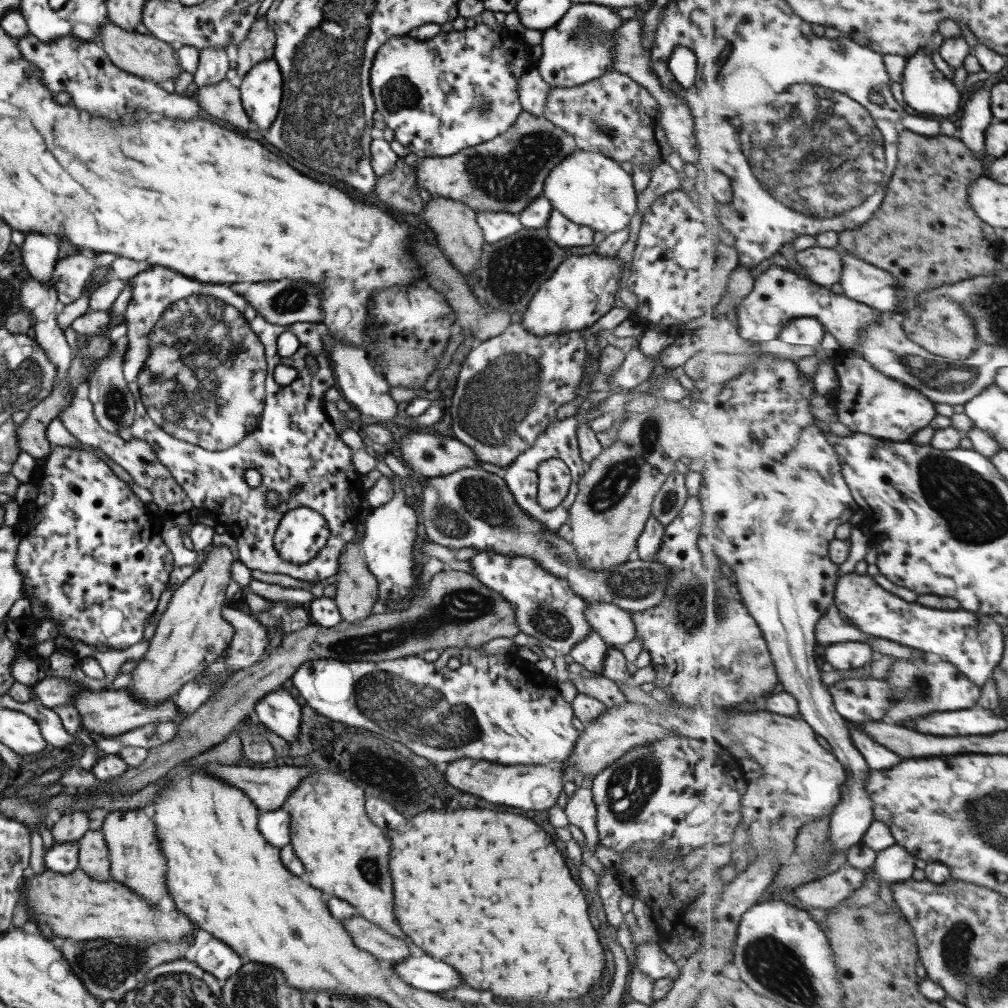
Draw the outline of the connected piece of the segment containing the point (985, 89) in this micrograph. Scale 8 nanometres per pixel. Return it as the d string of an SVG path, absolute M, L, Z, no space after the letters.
M986 83L965 99L960 118L960 139L968 144L979 160L983 160L987 153L986 133L994 117L991 97L991 84Z

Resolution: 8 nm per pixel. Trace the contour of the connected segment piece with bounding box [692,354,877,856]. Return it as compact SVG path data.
M764 354L763 357L758 356L758 358L760 358L760 360L755 365L752 365L749 371L743 372L741 376L729 380L727 384L721 387L714 388L701 377L698 378L695 384L695 387L699 391L698 412L704 432L709 434L714 432L717 441L715 452L713 450L704 451L704 454L692 465L692 489L699 499L699 504L701 505L700 509L703 513L703 526L699 528L698 538L701 543L705 543L706 554L713 554L713 551L717 552L718 558L721 559L722 564L725 564L728 572L732 574L739 585L739 590L741 591L741 595L743 595L743 599L745 599L748 610L753 615L753 618L757 620L757 623L760 624L761 630L764 632L764 637L768 641L768 647L772 652L773 660L776 663L776 670L784 690L787 693L793 694L798 700L800 708L799 716L808 721L808 723L816 729L817 734L821 735L829 742L832 751L836 754L837 758L839 758L841 764L845 764L845 768L849 771L849 780L845 783L843 800L836 806L836 812L830 820L833 844L831 854L842 852L842 854L847 856L849 850L852 850L857 844L863 842L864 836L868 833L868 829L872 827L873 822L877 819L876 804L874 804L872 796L869 795L868 788L865 787L867 778L869 778L869 763L867 763L867 759L865 759L863 753L857 749L856 744L853 743L852 729L848 726L849 720L840 712L837 712L836 701L833 700L832 693L829 692L829 686L821 682L820 661L817 655L815 655L815 645L818 644L816 639L817 627L820 624L820 620L827 614L829 606L831 606L836 599L836 586L840 578L837 576L837 574L839 574L839 565L831 560L830 544L832 540L835 540L835 530L837 530L837 526L841 526L841 524L845 524L845 522L850 522L855 512L857 512L861 506L857 504L857 501L852 495L852 489L848 481L845 480L840 454L836 451L836 447L826 434L817 426L817 418L811 414L809 401L813 395L817 394L814 381L805 378L804 374L801 373L796 366L796 360L779 360L772 354Z

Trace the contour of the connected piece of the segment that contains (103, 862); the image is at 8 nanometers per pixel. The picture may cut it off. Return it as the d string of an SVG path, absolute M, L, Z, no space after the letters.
M88 830L76 844L78 845L78 869L89 879L111 881L108 851L103 834L100 831Z

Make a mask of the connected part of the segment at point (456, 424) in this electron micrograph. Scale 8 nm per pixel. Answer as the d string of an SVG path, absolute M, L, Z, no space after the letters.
M520 322L509 324L499 336L470 350L462 362L448 409L454 438L469 446L479 462L507 468L555 421L555 410L579 395L576 389L586 357L586 344L579 331L537 337L527 333Z

